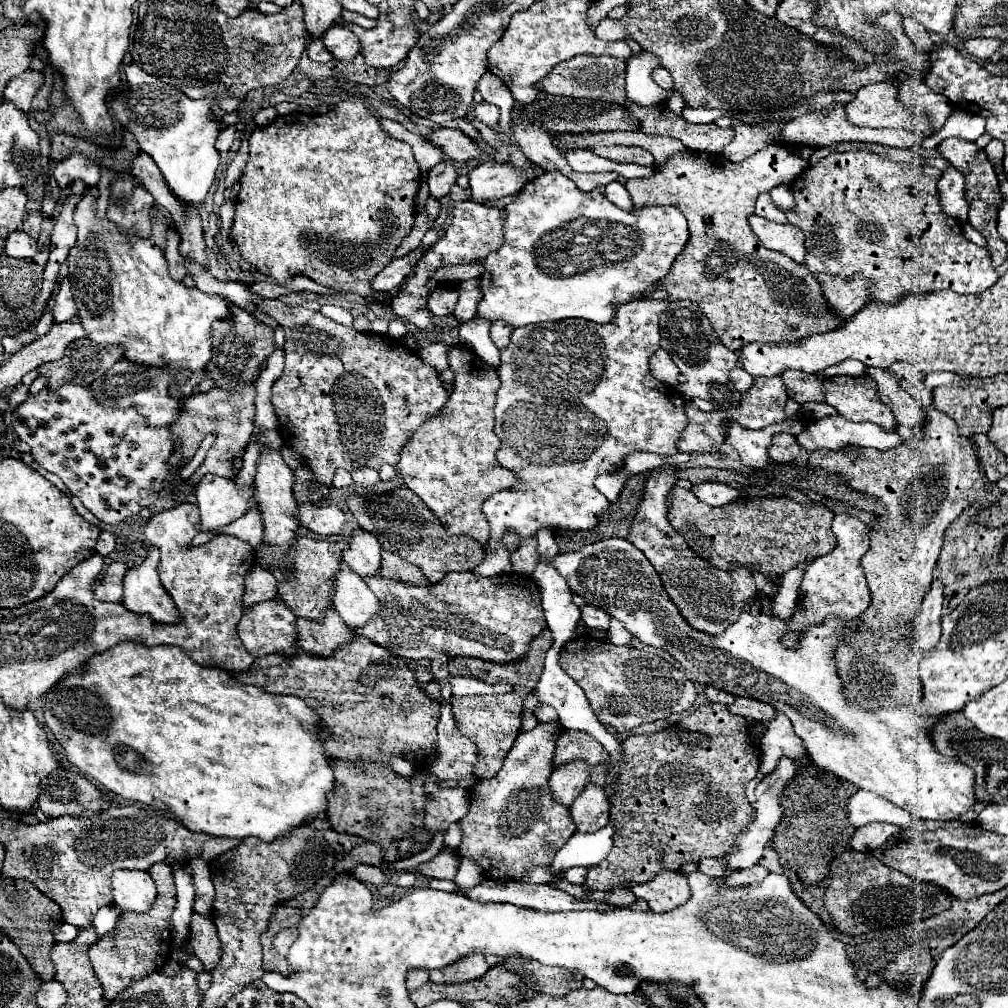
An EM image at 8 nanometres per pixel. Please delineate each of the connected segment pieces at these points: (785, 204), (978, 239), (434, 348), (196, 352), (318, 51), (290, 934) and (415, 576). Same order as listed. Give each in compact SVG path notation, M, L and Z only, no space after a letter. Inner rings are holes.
M776 186L776 188L772 188L770 190L770 198L772 198L772 202L776 204L778 210L782 210L782 212L794 210L794 196L788 190L788 186Z
M964 224L964 226L962 226L962 234L964 234L964 238L966 238L968 242L972 242L972 244L976 244L976 246L986 246L984 236L982 236L978 230L974 230L970 224Z
M440 342L438 344L430 344L426 348L420 348L416 354L424 364L432 366L438 372L444 372L448 368L448 356L446 356L448 354L448 346L446 344L440 344Z
M88 188L82 202L76 206L74 224L78 228L78 242L68 254L70 282L72 282L76 306L78 306L80 324L84 326L86 336L96 344L104 348L120 346L124 350L122 358L126 358L128 362L134 362L140 366L154 366L174 376L174 380L170 380L168 384L172 398L182 400L186 396L192 396L194 388L208 376L206 366L212 358L212 324L216 320L230 320L232 310L228 302L224 302L222 298L216 298L200 292L198 288L186 288L184 284L174 282L168 276L166 258L162 250L156 248L150 240L140 240L140 238L120 234L116 224L108 220L98 220L96 198L98 198L98 192ZM182 372L190 372L190 376L184 384L178 384L178 376Z
M314 38L310 44L308 44L308 58L312 58L314 62L330 62L332 60L332 54L328 54L328 50L324 48L322 40L320 38Z
M286 928L286 930L278 932L276 938L274 938L274 948L276 948L282 956L286 956L286 954L288 954L288 948L290 948L292 942L296 940L296 934L298 934L296 928Z
M382 550L380 576L388 578L388 580L404 582L404 584L420 586L420 588L430 588L432 586L428 582L428 578L424 578L424 574L422 574L422 570L418 566L412 566L410 562L404 562L404 558L400 558L396 554L390 554L388 550Z

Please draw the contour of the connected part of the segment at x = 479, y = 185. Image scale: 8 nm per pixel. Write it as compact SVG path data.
M508 162L502 164L480 164L476 166L470 176L470 190L474 202L486 202L486 200L498 200L508 194L520 192L526 182L540 176L544 170L522 170Z

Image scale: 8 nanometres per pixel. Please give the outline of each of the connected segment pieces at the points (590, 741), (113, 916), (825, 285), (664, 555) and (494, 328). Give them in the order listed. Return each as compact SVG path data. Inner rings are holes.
M564 730L556 740L552 766L558 768L574 760L582 760L588 766L598 766L604 764L604 758L608 758L608 752L590 734L580 730Z
M104 906L102 912L98 912L96 918L94 918L94 922L92 922L96 934L102 938L102 936L114 932L114 930L118 928L118 918L120 918L120 914L122 914L120 908L116 908L116 906Z
M816 274L830 310L840 318L852 318L868 302L868 280L864 278L836 278L830 274Z
M664 466L662 472L654 474L650 482L646 482L646 494L636 510L628 540L636 544L638 550L642 550L644 556L652 562L672 602L676 602L680 614L688 618L688 624L696 630L706 630L708 634L720 634L732 622L736 622L740 610L744 610L746 602L754 598L756 584L752 572L744 566L736 564L732 570L720 570L708 560L694 554L692 548L688 548L686 540L670 526L666 516L666 494L676 482L676 476L672 474L674 468L676 466Z
M494 322L490 326L490 338L498 346L498 350L508 348L508 344L510 344L510 330L508 330L508 326L504 326L504 322Z

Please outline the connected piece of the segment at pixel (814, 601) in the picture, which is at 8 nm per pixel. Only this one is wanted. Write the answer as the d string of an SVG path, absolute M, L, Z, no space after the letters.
M836 514L832 522L832 532L836 536L836 548L824 556L818 556L814 562L808 564L804 580L798 588L798 604L792 622L792 632L784 640L786 646L794 646L798 634L806 630L810 624L824 622L828 614L840 614L844 618L856 618L870 606L870 588L866 574L862 570L860 558L870 548L870 528L848 514Z

